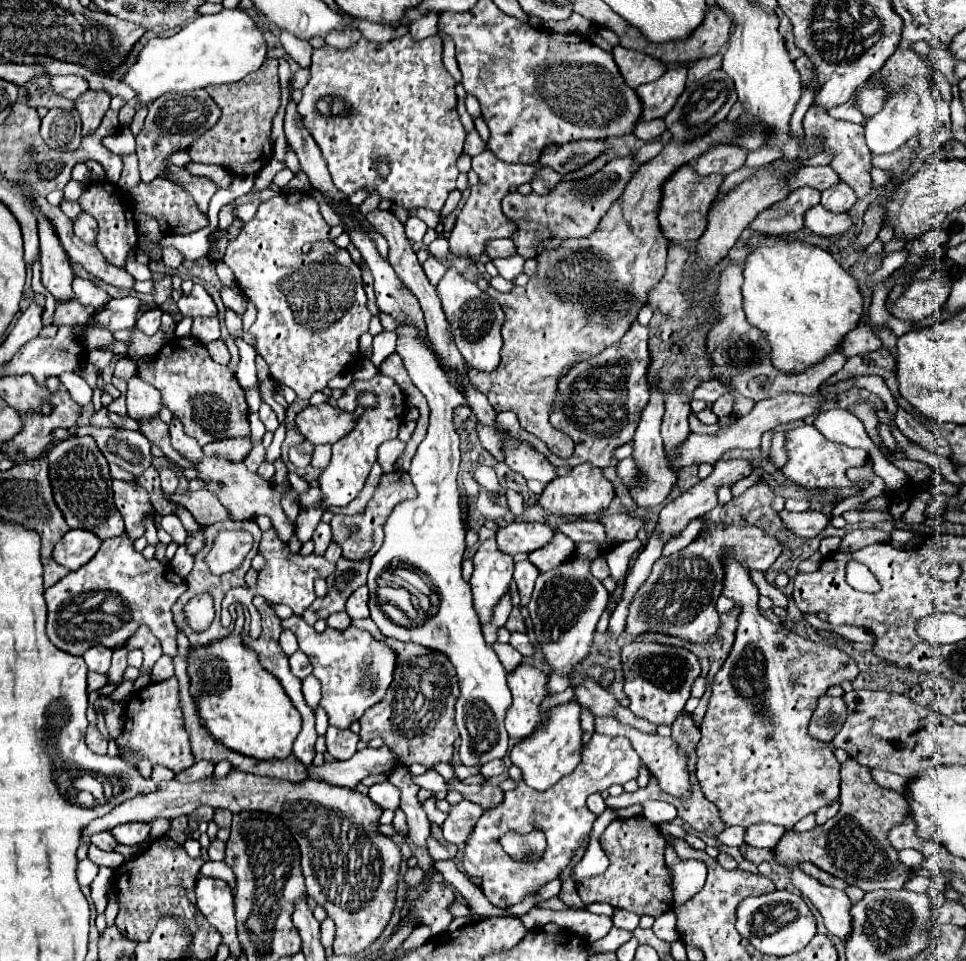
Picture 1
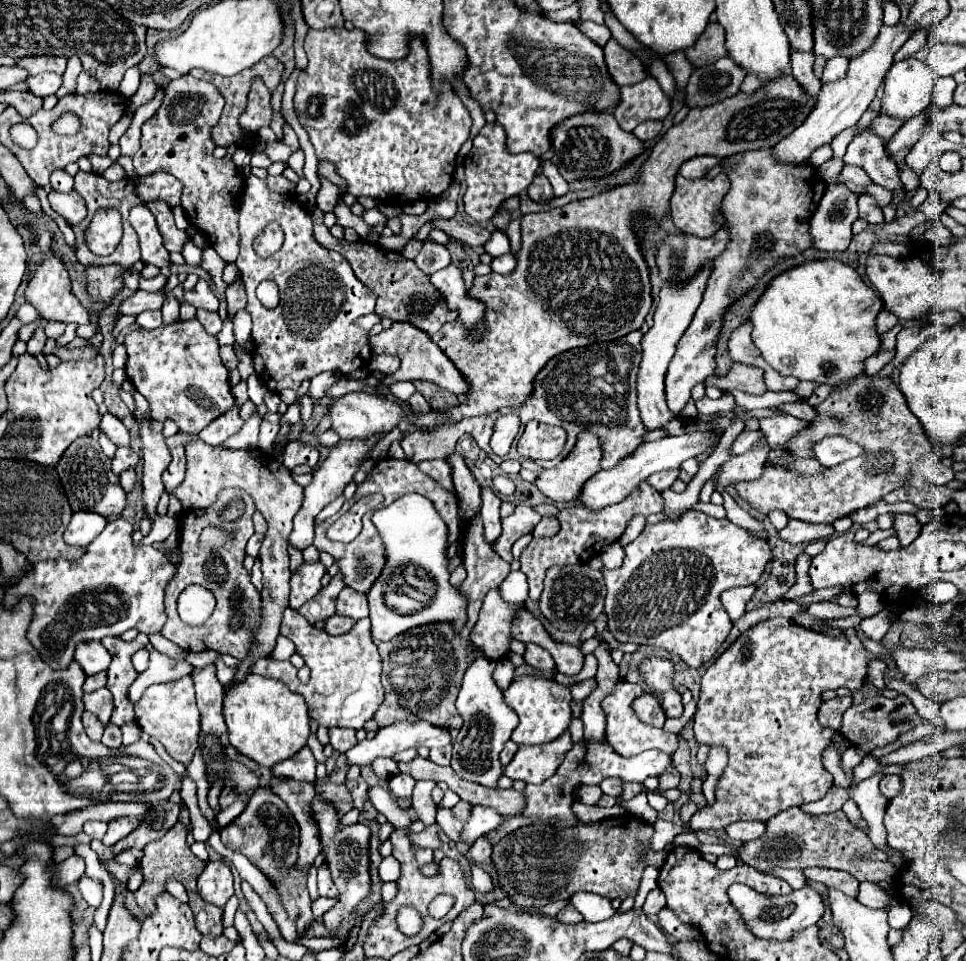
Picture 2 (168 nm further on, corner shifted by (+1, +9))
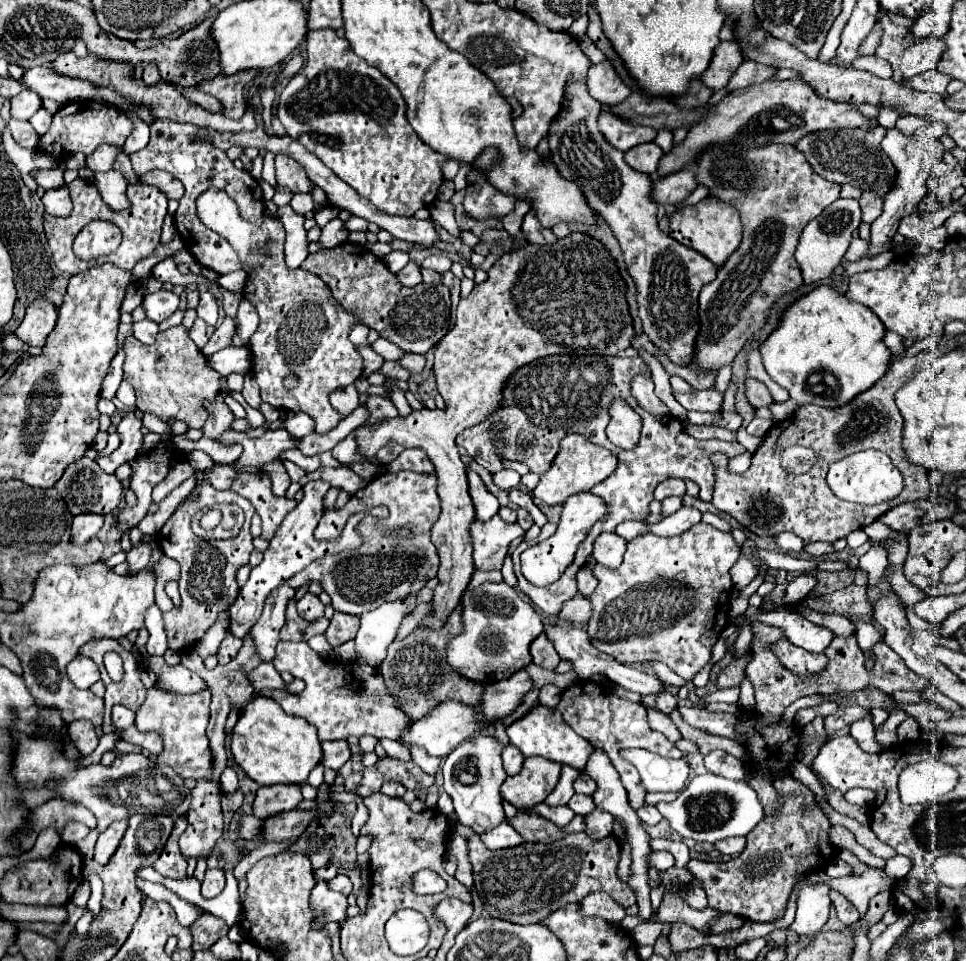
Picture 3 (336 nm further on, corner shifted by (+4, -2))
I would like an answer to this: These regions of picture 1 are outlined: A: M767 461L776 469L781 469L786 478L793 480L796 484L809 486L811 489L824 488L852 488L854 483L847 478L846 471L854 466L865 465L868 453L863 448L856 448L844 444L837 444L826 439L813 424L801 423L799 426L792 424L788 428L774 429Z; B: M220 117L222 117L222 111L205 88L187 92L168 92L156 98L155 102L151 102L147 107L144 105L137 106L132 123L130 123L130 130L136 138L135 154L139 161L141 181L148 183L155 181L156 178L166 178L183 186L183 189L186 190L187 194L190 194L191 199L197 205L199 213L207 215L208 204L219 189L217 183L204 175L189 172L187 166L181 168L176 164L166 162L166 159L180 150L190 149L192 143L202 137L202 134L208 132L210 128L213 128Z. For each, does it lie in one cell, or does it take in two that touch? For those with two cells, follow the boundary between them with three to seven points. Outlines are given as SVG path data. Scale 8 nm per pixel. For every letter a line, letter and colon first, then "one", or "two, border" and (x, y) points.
A: two, border (785, 428), (782, 448), (786, 454), (786, 460), (781, 465), (781, 468)
B: two, border (147, 107), (141, 129), (135, 135)

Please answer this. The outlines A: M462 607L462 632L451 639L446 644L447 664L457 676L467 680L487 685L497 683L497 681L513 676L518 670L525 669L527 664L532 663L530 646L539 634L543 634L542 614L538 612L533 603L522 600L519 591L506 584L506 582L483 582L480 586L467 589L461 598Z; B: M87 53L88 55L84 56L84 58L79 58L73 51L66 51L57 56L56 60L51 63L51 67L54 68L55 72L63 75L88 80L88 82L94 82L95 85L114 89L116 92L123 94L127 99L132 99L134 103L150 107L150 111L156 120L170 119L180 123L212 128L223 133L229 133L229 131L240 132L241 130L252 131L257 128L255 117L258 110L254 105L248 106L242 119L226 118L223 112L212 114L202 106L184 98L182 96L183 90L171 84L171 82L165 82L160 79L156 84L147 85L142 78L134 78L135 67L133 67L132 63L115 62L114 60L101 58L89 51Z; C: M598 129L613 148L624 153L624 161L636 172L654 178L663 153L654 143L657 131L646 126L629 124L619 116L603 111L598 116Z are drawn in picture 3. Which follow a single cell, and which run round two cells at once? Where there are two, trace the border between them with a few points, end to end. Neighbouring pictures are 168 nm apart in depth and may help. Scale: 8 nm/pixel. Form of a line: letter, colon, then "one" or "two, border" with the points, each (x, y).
A: one
B: one
C: two, border (653, 141), (638, 143), (625, 153)

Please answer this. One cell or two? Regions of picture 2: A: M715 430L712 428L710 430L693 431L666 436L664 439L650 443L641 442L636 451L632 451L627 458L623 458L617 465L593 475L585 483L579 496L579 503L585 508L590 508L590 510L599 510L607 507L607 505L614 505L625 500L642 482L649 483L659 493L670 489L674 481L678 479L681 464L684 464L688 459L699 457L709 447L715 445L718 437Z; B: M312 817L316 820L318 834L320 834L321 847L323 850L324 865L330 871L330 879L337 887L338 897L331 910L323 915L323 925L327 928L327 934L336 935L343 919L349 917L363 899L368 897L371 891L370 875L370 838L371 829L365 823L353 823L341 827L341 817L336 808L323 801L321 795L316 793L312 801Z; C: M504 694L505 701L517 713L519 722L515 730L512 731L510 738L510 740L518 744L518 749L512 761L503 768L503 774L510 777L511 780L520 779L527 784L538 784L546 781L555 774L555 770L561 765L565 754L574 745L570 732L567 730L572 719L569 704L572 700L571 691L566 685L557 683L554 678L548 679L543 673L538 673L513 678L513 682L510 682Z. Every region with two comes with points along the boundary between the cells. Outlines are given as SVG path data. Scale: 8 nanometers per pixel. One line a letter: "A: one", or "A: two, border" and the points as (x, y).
A: two, border (679, 469), (673, 468), (655, 472), (646, 481)
B: one
C: two, border (566, 730), (549, 742), (518, 745)

